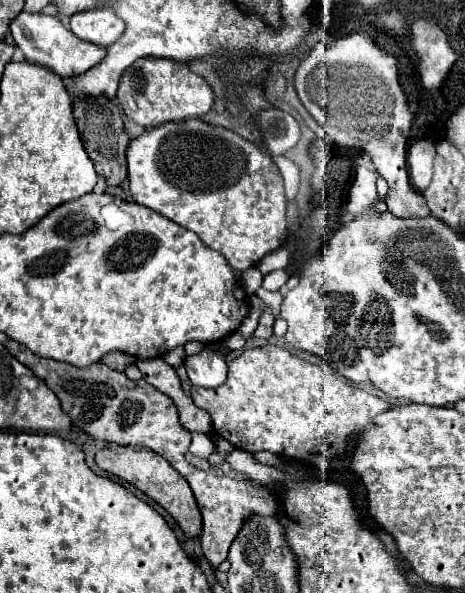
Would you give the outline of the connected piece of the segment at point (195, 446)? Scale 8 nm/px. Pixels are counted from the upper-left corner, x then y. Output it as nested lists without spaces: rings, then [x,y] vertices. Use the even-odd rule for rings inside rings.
[[[191,433],[191,445],[189,445],[189,453],[199,457],[199,459],[209,459],[209,455],[215,455],[215,445],[211,441],[209,435],[203,433]]]

